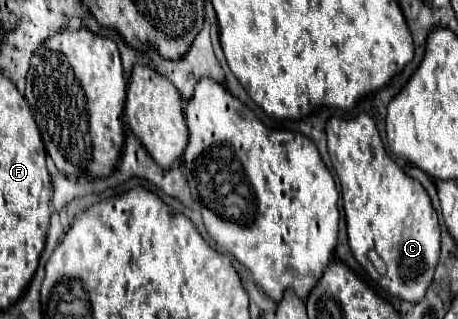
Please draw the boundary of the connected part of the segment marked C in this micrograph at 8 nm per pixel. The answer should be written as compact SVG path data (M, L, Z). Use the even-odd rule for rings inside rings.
M362 113L362 121L352 123L330 119L326 123L326 135L328 153L340 177L348 241L354 257L392 297L418 303L432 283L440 255L440 225L434 207L430 207L428 193L388 157L370 115ZM370 249L374 249L386 265L382 275L368 259Z

